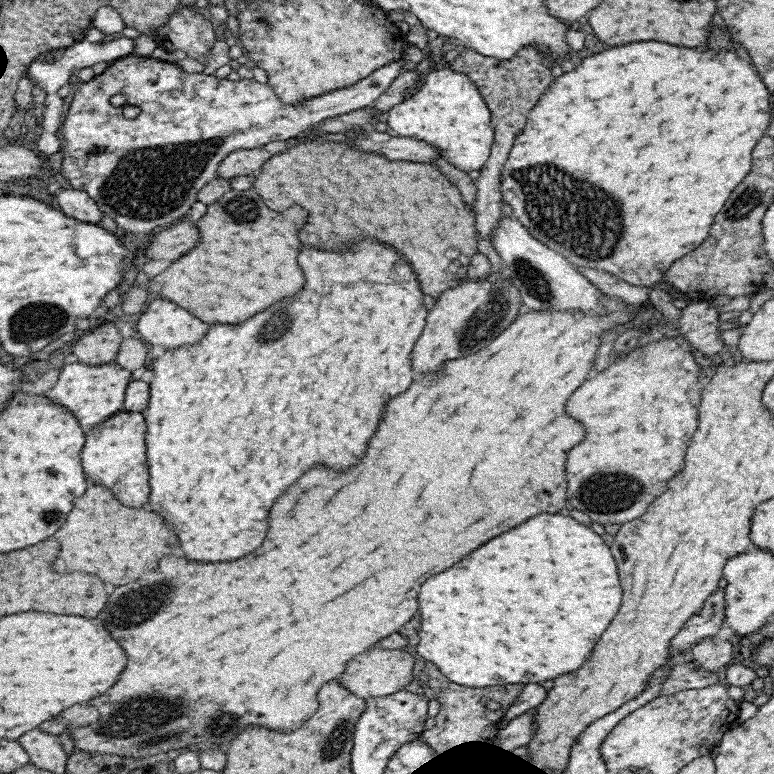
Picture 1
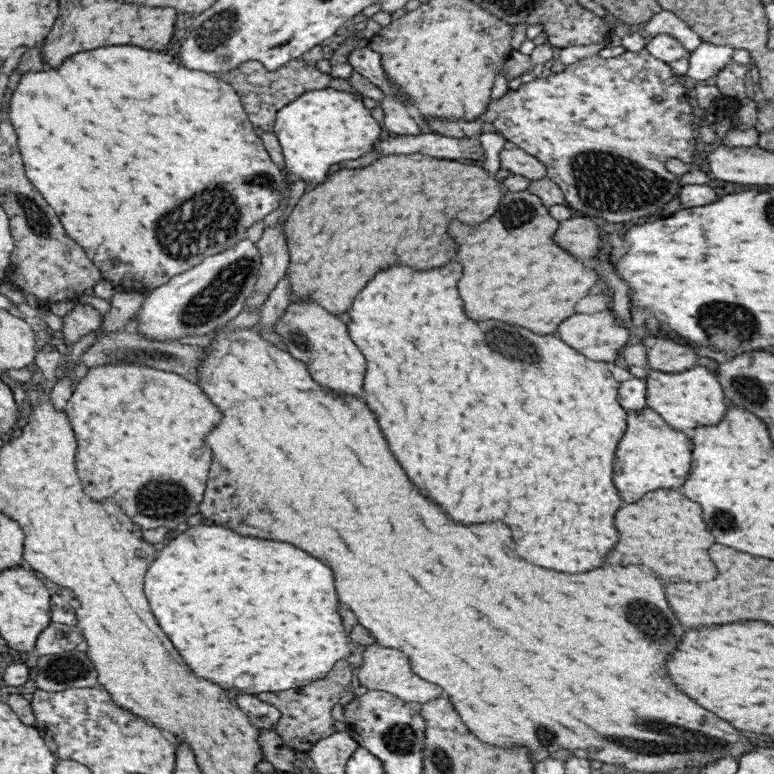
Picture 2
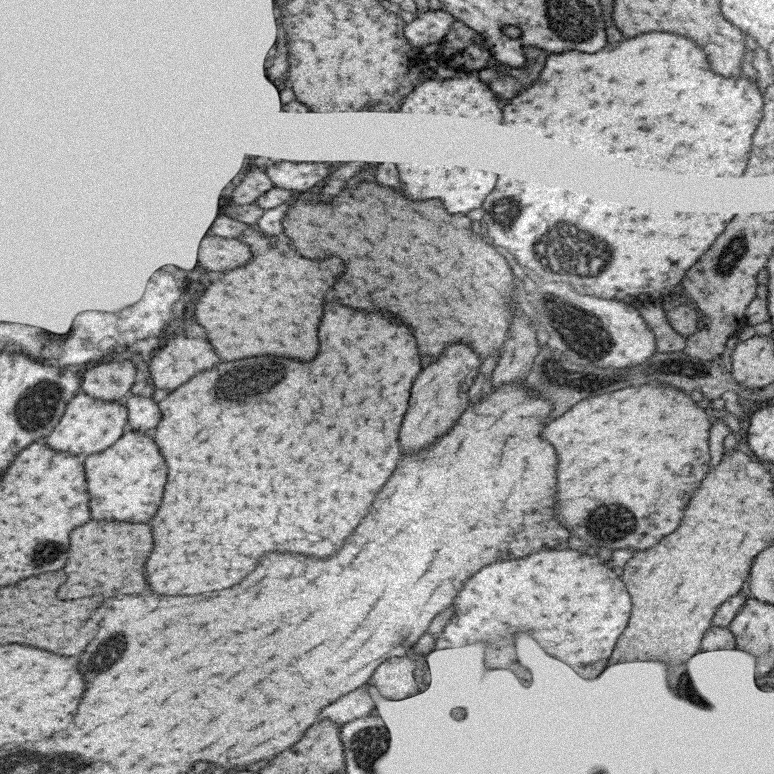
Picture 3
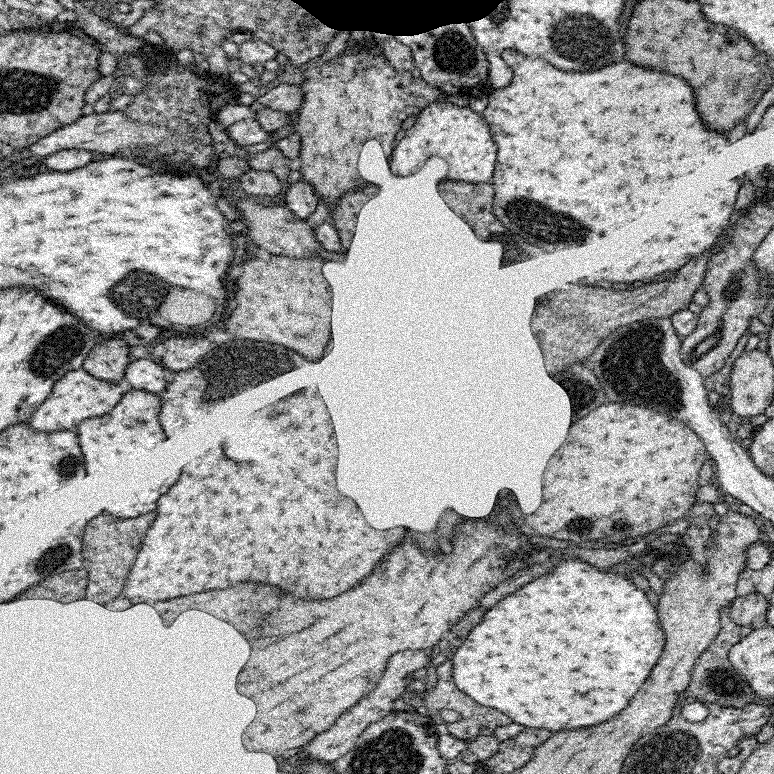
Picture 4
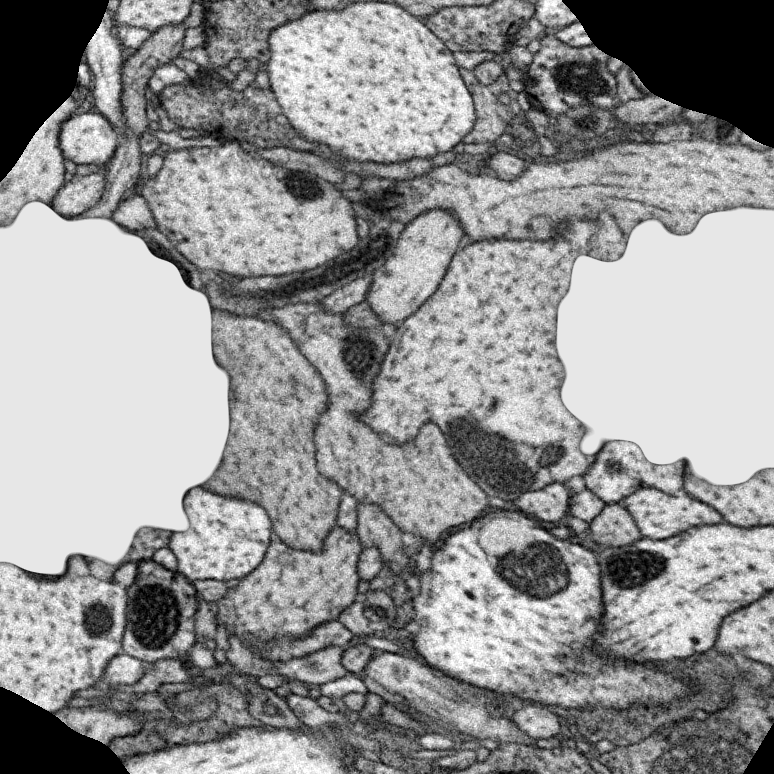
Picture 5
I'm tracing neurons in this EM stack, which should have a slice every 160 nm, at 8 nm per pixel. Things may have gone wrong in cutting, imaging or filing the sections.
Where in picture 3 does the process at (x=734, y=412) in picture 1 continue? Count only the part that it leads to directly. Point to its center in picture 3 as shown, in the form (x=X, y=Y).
(x=676, y=586)

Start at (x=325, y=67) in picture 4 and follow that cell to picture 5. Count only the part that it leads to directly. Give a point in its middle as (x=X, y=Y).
(x=291, y=593)

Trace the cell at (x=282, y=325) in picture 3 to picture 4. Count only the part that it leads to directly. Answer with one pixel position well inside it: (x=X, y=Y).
(x=292, y=303)

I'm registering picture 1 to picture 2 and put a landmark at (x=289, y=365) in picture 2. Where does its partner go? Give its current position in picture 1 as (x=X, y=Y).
(x=484, y=365)

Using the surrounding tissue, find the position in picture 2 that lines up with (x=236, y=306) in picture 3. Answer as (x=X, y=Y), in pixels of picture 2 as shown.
(x=535, y=286)

